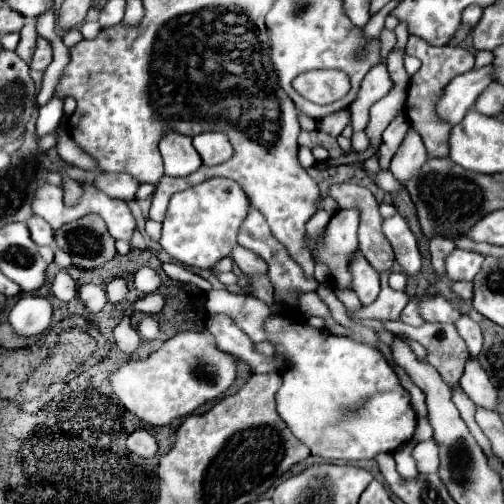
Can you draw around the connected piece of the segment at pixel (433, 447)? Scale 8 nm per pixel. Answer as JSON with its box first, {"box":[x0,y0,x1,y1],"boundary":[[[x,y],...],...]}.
{"box":[414,438,440,474],"boundary":[[[434,438],[420,442],[414,450],[414,458],[418,462],[418,472],[420,474],[430,474],[436,472],[440,466],[440,458],[438,458],[438,444]]]}

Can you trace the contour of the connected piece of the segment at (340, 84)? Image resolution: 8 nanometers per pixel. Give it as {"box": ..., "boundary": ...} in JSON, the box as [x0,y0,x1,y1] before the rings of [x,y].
{"box":[294,70,350,104],"boundary":[[[312,70],[294,80],[294,88],[314,104],[330,104],[350,90],[350,80],[340,70]]]}

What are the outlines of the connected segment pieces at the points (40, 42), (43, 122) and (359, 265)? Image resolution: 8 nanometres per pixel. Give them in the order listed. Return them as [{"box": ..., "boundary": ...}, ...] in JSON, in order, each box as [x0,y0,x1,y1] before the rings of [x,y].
[{"box":[30,38,52,70],"boundary":[[[38,38],[36,40],[36,52],[34,52],[30,68],[32,70],[46,70],[50,62],[52,62],[52,46],[46,38]]]},{"box":[36,96,64,136],"boundary":[[[54,96],[46,106],[38,108],[40,110],[40,116],[38,116],[38,122],[36,122],[36,134],[38,136],[44,136],[58,126],[60,118],[64,116],[62,106],[64,106],[64,100],[60,96]]]},{"box":[348,250,380,304],"boundary":[[[356,250],[348,270],[352,274],[352,290],[356,292],[358,300],[362,304],[372,304],[380,292],[378,272],[370,266],[370,262],[364,258],[364,254],[360,250]]]}]

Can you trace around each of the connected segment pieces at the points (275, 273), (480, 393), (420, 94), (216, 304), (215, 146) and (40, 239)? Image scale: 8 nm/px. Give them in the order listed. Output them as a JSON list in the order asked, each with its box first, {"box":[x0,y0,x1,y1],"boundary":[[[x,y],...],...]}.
[{"box":[238,206,318,308],"boundary":[[[254,206],[248,208],[248,214],[246,214],[246,218],[244,218],[242,226],[240,226],[238,244],[248,248],[248,250],[252,250],[252,252],[256,252],[258,256],[262,256],[268,262],[268,274],[270,274],[270,278],[274,282],[274,294],[276,294],[276,302],[278,304],[284,304],[288,308],[296,308],[296,304],[298,304],[296,302],[296,294],[298,292],[316,292],[318,282],[314,278],[308,278],[304,274],[304,270],[290,258],[288,250],[272,236],[266,218]]]},{"box":[460,356,498,410],"boundary":[[[470,356],[466,360],[464,374],[460,378],[460,386],[464,388],[464,392],[470,396],[470,400],[474,404],[490,408],[490,410],[496,410],[496,406],[498,406],[496,388],[492,386],[488,374],[482,370],[482,366],[480,366],[476,356]]]},{"box":[406,36,474,156],"boundary":[[[410,36],[408,44],[406,44],[406,54],[410,56],[418,56],[422,60],[422,68],[410,78],[410,86],[408,86],[408,98],[406,98],[406,116],[410,120],[410,128],[416,130],[422,138],[424,138],[424,146],[428,150],[428,156],[448,156],[448,138],[450,138],[450,130],[452,124],[444,122],[438,112],[436,112],[436,104],[442,96],[442,90],[448,86],[448,82],[458,76],[464,74],[468,70],[474,68],[474,54],[470,54],[464,48],[454,48],[454,46],[432,46],[428,42],[424,42],[422,38]]]},{"box":[206,290,268,342],"boundary":[[[210,290],[206,308],[208,312],[230,316],[234,324],[244,334],[248,334],[252,342],[266,340],[264,322],[268,318],[268,306],[258,298],[244,296],[244,294],[230,294],[228,290]]]},{"box":[194,132,234,166],"boundary":[[[204,132],[194,136],[194,148],[206,166],[222,164],[234,154],[234,148],[224,132]]]},{"box":[26,216,54,246],"boundary":[[[32,216],[26,224],[30,228],[32,240],[38,246],[50,246],[50,244],[54,244],[54,230],[52,230],[52,226],[46,220],[42,220],[40,216]]]}]

